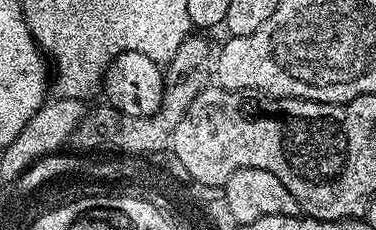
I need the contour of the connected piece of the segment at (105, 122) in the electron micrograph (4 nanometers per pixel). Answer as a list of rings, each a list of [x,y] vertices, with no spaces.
[[[190,34],[175,50],[165,72],[161,108],[153,116],[128,116],[108,106],[90,107],[73,130],[72,142],[85,142],[90,152],[126,152],[129,156],[153,156],[170,147],[175,126],[187,112],[187,106],[206,88],[211,80],[211,52],[204,35]]]

